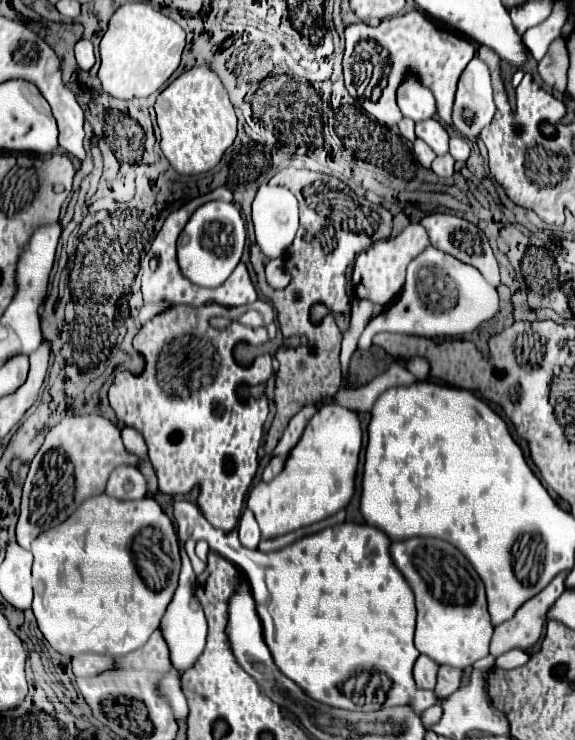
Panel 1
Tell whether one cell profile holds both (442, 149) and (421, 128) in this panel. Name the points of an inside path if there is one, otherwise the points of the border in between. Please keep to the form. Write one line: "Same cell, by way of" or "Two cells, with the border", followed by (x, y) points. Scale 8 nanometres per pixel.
Same cell, by way of (432, 142), (422, 135)

